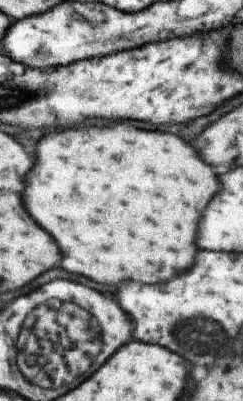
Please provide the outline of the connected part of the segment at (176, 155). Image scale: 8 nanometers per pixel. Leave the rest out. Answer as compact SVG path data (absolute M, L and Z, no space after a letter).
M117 123L113 127L87 127L87 129L69 129L63 133L53 133L47 135L45 139L41 139L41 143L37 145L37 161L35 167L31 169L31 173L27 175L27 187L23 193L27 211L31 213L31 217L45 229L49 231L59 249L63 251L63 269L77 273L77 275L85 275L97 283L107 283L107 285L117 285L121 281L141 281L141 283L167 283L171 277L187 271L193 265L193 259L197 255L197 245L195 245L195 227L199 227L199 219L203 217L203 211L207 207L207 203L213 199L215 193L221 191L221 181L217 179L217 175L213 173L213 169L209 165L203 163L203 159L199 157L199 153L185 143L183 139L179 139L177 135L171 133L161 133L161 131L145 131L145 129L137 129L129 123Z

